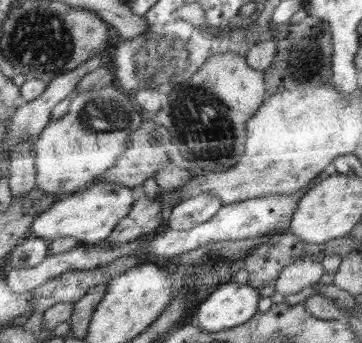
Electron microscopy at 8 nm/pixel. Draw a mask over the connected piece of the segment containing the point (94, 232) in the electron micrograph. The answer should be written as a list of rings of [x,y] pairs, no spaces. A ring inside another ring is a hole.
[[[100,182],[86,190],[78,190],[72,195],[55,201],[42,214],[39,214],[30,225],[28,235],[43,238],[49,242],[62,236],[73,236],[82,244],[100,243],[131,211],[134,198],[132,188],[124,184]]]

